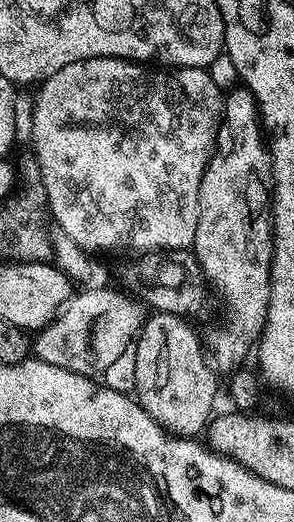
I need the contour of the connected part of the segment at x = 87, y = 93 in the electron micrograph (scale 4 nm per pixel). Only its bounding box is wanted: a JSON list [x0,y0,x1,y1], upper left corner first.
[27,56,223,254]

